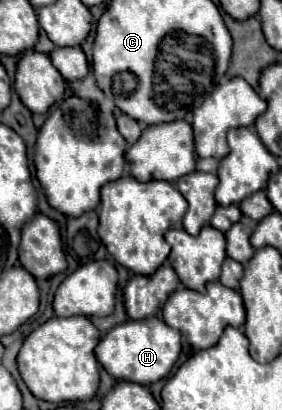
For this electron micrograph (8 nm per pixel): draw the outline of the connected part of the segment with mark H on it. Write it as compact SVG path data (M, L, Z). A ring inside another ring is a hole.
M158 318L146 320L128 320L124 324L114 326L94 348L96 360L104 366L104 370L116 378L138 384L152 384L164 378L178 360L182 342L178 330L166 326L166 322Z

